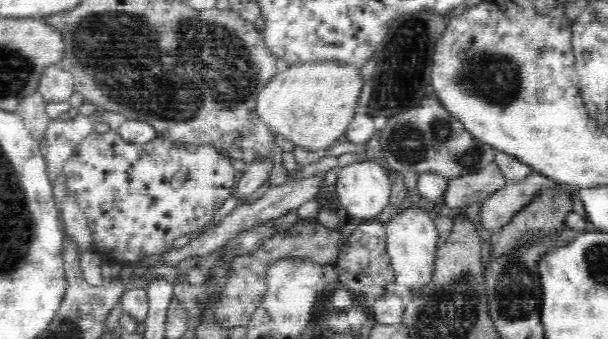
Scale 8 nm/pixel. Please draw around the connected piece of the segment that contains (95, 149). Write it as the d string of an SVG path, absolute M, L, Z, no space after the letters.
M110 129L102 134L94 130L75 144L72 156L64 162L63 173L66 175L67 194L71 195L71 198L77 203L77 207L79 207L85 221L87 221L87 226L93 239L93 250L97 253L97 256L100 256L103 263L120 264L121 266L138 265L145 259L172 250L173 242L177 238L181 238L185 234L189 235L190 232L201 230L215 218L215 214L223 208L223 202L231 196L231 193L235 192L239 176L241 175L240 172L233 168L231 160L230 157L227 157L225 153L211 144L198 145L164 139L159 136L155 137L151 142L135 143L125 140L115 129Z

